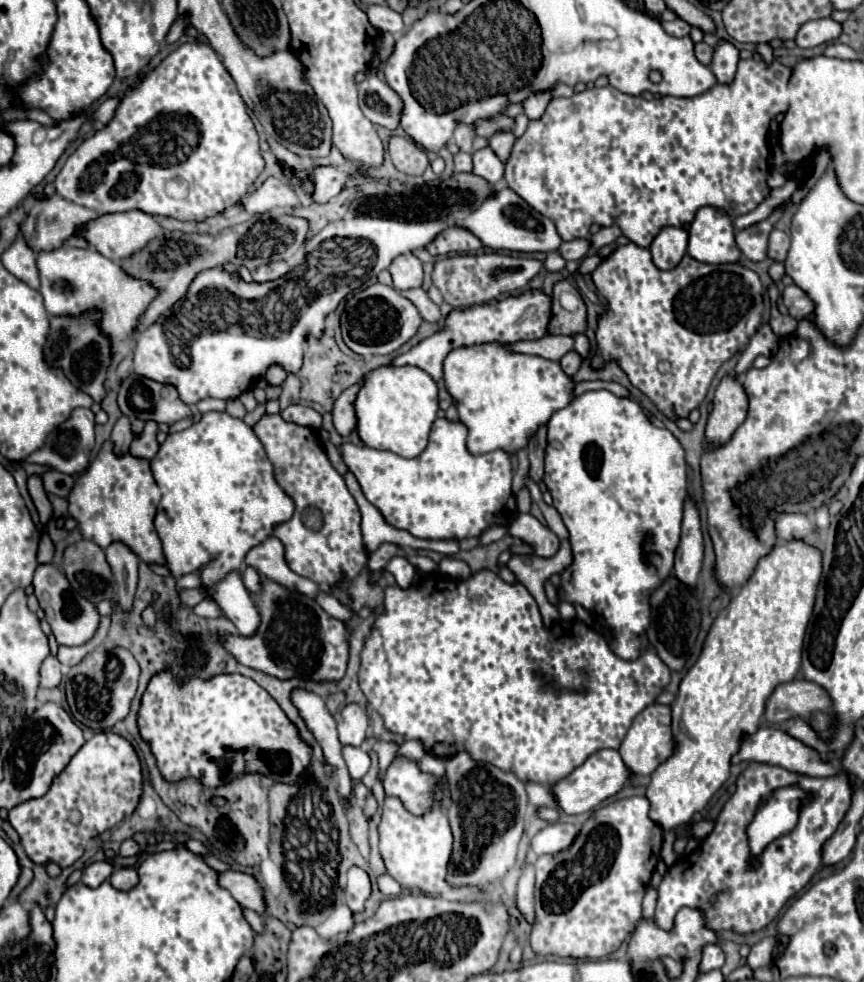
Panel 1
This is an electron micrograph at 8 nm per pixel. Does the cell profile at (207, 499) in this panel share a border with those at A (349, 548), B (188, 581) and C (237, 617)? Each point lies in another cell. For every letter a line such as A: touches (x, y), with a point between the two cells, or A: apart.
A: touches (276, 478)
B: touches (192, 572)
C: touches (223, 578)

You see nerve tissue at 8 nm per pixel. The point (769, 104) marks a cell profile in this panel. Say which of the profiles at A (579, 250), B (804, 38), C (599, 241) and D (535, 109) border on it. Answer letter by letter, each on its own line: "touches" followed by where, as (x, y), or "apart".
A: touches (575, 239)
B: apart
C: touches (617, 226)
D: touches (543, 111)

